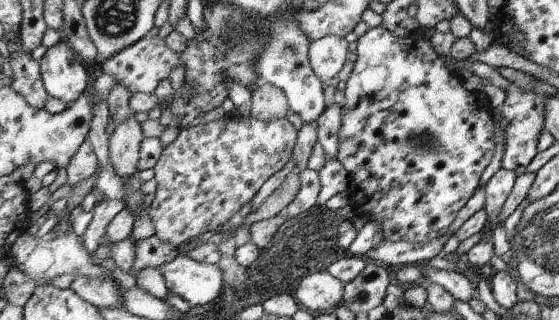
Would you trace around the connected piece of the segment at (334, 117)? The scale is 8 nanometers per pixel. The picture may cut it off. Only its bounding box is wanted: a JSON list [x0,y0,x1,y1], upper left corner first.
[316,103,342,159]

